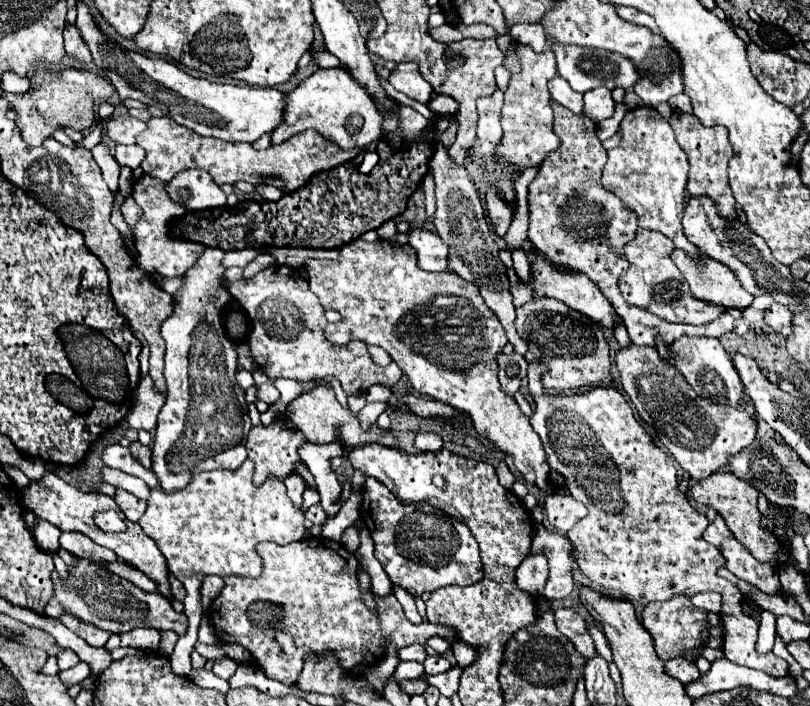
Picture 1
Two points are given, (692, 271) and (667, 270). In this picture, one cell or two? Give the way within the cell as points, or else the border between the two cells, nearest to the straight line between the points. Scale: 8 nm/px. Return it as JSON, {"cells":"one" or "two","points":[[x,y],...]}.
{"cells":"two","points":[[676,248],[672,252],[671,259],[681,270],[693,295],[697,299],[726,308]]}

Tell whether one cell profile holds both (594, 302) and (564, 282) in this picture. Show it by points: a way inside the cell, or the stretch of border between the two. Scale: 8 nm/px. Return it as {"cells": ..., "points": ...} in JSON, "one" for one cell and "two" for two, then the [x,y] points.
{"cells":"one","points":[[583,289]]}

